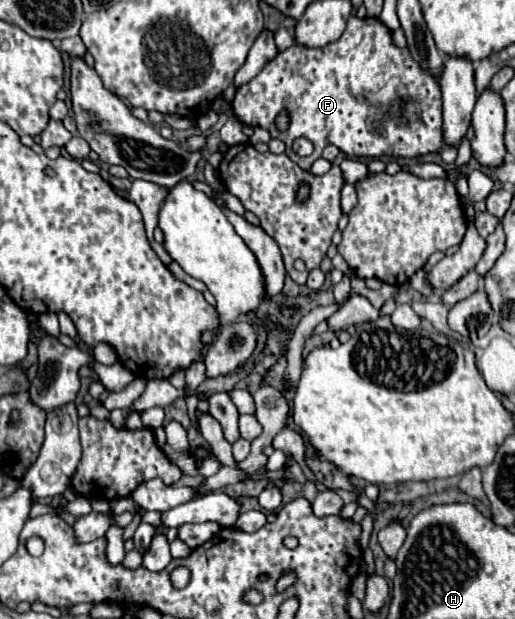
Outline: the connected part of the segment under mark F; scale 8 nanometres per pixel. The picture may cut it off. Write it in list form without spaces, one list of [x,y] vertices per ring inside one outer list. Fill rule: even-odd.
[[[350,16],[344,34],[342,34],[336,42],[330,42],[330,44],[324,46],[324,48],[306,48],[306,46],[294,44],[294,46],[290,46],[288,50],[280,52],[274,60],[270,60],[270,62],[264,66],[264,70],[262,70],[256,78],[252,78],[248,84],[244,84],[244,86],[238,88],[238,92],[236,92],[234,100],[232,100],[232,110],[234,110],[234,114],[238,116],[238,120],[240,120],[242,124],[252,126],[252,128],[254,128],[254,126],[260,126],[260,128],[268,130],[272,138],[284,140],[288,158],[294,160],[294,162],[296,162],[298,166],[302,166],[304,170],[308,170],[308,168],[312,166],[312,162],[314,162],[316,158],[320,158],[322,150],[324,150],[328,144],[334,144],[334,146],[338,146],[344,154],[348,154],[348,156],[358,156],[358,158],[362,158],[362,156],[366,156],[366,158],[378,158],[378,156],[416,158],[416,156],[424,156],[424,154],[438,152],[438,150],[444,146],[444,142],[442,142],[442,94],[440,94],[440,86],[434,82],[434,78],[430,78],[430,74],[426,74],[426,72],[410,58],[410,52],[408,52],[406,48],[394,46],[394,42],[392,42],[392,38],[390,38],[390,30],[388,30],[378,18],[356,18],[356,16]],[[280,110],[288,110],[288,112],[290,112],[290,128],[288,128],[286,132],[278,132],[276,126],[274,126],[274,118],[276,118],[276,114],[278,114]],[[300,136],[306,136],[308,140],[312,140],[312,144],[314,144],[314,148],[316,148],[316,152],[314,152],[312,156],[308,156],[308,158],[300,158],[300,156],[294,154],[294,150],[292,150],[292,140],[294,140],[294,138],[300,138]]]

